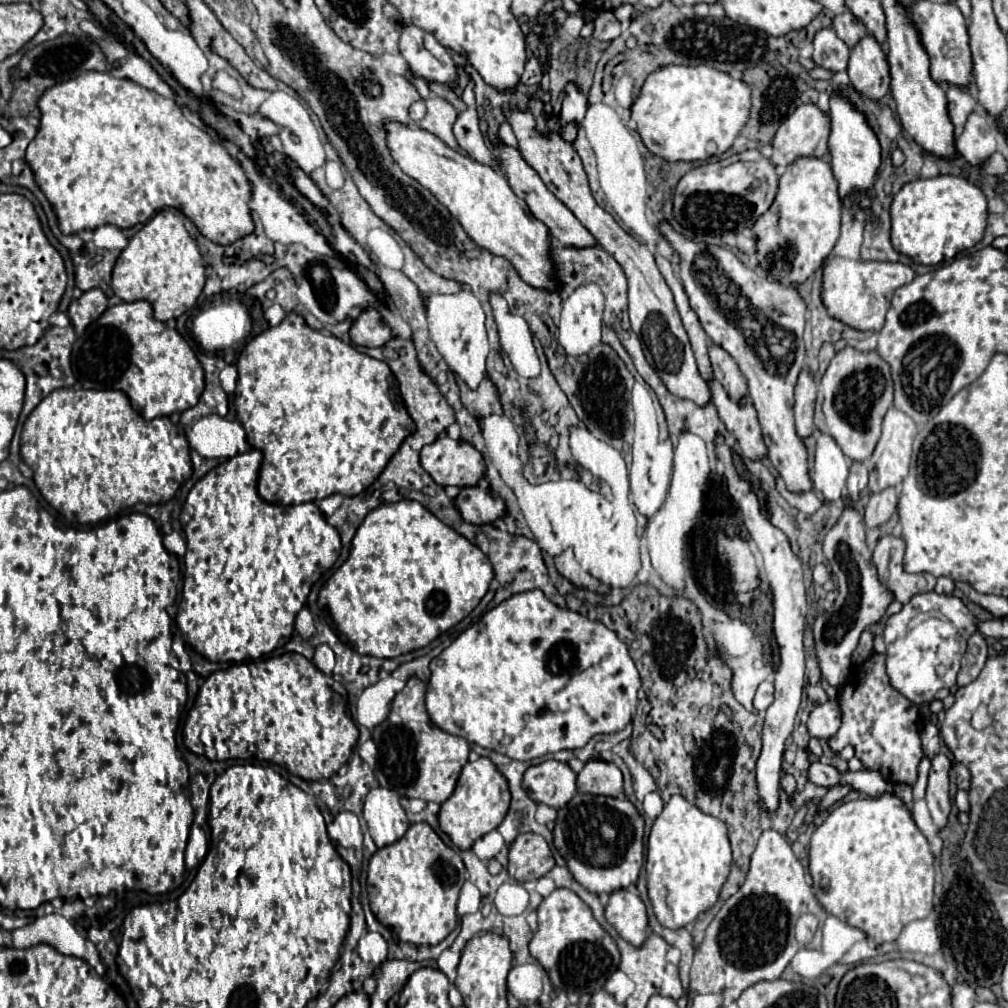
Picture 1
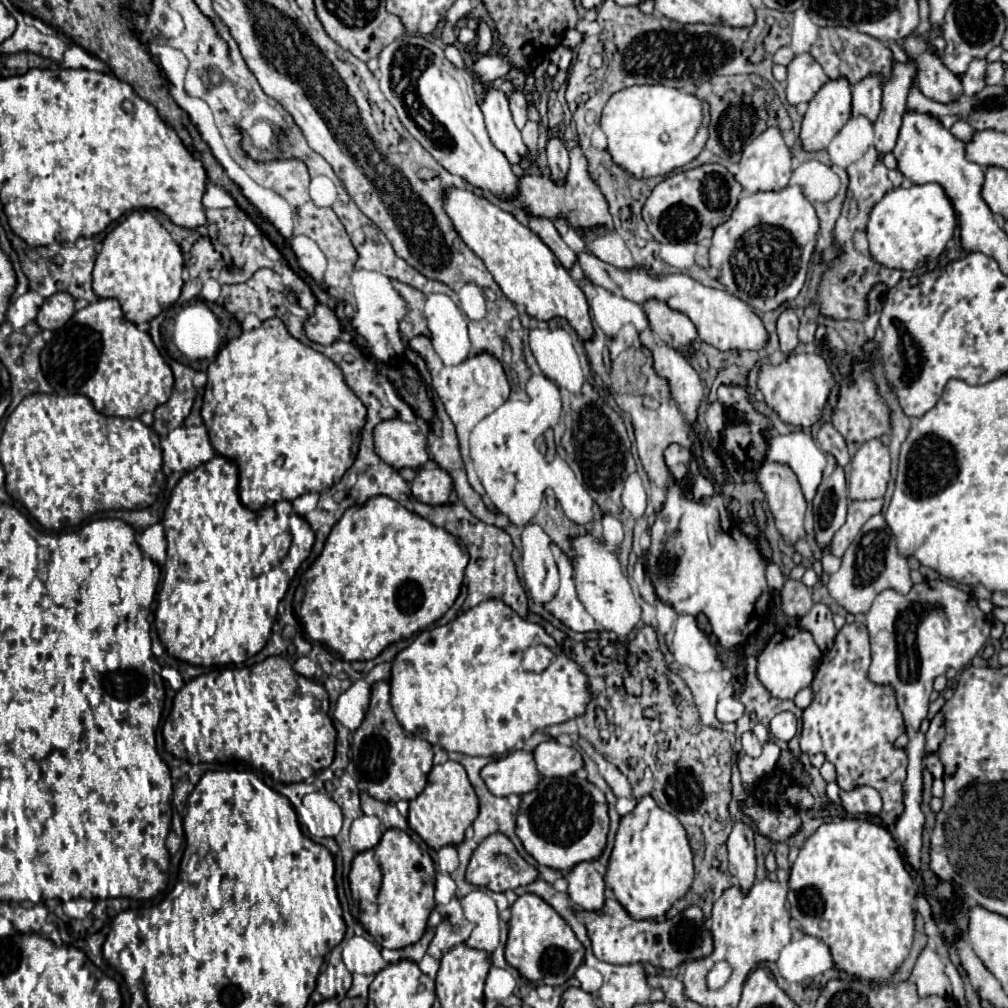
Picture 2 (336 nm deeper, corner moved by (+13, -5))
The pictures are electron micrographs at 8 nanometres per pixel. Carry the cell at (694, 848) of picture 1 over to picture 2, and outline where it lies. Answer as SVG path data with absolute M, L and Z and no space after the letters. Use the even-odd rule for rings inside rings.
M644 796L636 808L620 820L606 880L618 902L634 920L654 920L664 916L686 896L694 882L694 854L688 842L688 832L680 820L674 814L660 810L650 796Z

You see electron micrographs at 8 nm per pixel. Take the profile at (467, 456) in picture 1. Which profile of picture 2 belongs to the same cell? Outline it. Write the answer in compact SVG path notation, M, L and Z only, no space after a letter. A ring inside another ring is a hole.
M402 420L380 422L374 430L374 446L376 454L396 470L422 470L430 460L426 436L416 424Z

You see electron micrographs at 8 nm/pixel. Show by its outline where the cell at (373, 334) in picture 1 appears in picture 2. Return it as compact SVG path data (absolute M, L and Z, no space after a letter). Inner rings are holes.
M318 304L316 314L306 320L304 330L306 330L306 336L312 342L318 342L322 346L330 346L332 342L338 340L338 336L342 332L342 326L340 326L336 314L328 306Z

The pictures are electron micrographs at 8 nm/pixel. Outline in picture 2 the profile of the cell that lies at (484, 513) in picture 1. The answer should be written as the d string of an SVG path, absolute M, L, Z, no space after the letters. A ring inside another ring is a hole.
M438 466L422 468L416 472L416 478L410 482L414 498L430 506L444 506L450 502L452 496L452 478L448 472L440 470Z

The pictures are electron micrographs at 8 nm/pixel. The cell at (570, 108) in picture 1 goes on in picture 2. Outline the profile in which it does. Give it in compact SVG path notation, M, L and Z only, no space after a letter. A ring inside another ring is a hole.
M558 136L550 138L546 146L546 154L548 154L548 168L552 172L552 178L562 182L568 172L568 150L564 142Z

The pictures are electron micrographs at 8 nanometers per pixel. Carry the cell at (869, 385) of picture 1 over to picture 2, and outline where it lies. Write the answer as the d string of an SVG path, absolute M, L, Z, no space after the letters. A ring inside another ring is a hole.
M790 354L778 366L766 364L760 368L758 388L764 394L764 402L790 426L810 428L822 420L824 406L836 386L830 362L822 354Z

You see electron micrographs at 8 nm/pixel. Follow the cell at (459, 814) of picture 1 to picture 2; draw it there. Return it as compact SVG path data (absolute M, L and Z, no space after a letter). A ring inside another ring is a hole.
M448 760L446 764L432 768L424 792L418 798L410 800L408 824L434 850L440 850L446 844L458 846L464 840L466 828L476 820L478 806L480 802L472 790L472 784L468 782L468 776L464 774L464 766L460 766L460 762Z

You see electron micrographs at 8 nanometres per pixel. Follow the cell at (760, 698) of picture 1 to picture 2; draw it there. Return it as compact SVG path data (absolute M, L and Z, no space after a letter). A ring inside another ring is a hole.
M726 696L718 702L718 710L716 710L716 716L720 722L736 722L744 716L744 710L746 706L740 702L740 698L736 696Z

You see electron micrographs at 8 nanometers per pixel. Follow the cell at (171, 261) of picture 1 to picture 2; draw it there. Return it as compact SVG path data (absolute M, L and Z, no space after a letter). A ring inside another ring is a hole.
M134 210L104 238L92 274L92 288L98 298L116 298L126 320L142 324L150 322L178 300L184 286L182 270L182 250L168 230L154 218L152 212Z

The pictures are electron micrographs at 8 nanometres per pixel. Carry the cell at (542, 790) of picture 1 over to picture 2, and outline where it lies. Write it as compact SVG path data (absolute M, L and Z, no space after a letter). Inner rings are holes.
M518 750L518 752L510 752L508 756L496 762L490 762L482 770L482 778L488 790L496 796L510 796L510 794L524 796L536 790L542 776L536 770L536 762L532 754Z

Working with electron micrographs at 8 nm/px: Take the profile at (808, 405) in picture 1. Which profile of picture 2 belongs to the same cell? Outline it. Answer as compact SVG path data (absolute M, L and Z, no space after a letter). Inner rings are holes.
M784 310L780 314L778 336L780 336L780 350L782 350L784 358L788 358L796 350L796 346L800 344L798 342L798 326L800 326L800 320L794 314L794 310Z

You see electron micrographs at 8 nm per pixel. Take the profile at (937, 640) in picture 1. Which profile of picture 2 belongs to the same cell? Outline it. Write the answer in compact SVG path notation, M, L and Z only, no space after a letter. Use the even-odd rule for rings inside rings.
M932 580L916 584L908 594L884 590L866 614L866 626L872 646L872 664L868 670L868 678L874 684L888 684L894 688L896 702L904 716L904 726L908 734L908 776L904 782L904 812L894 826L894 836L898 846L906 852L908 862L918 868L924 828L924 814L920 810L924 734L920 732L920 724L928 714L932 682L940 674L946 674L946 670L950 668L966 668L990 636L992 622L978 608L976 598L972 594L966 594L950 582Z

